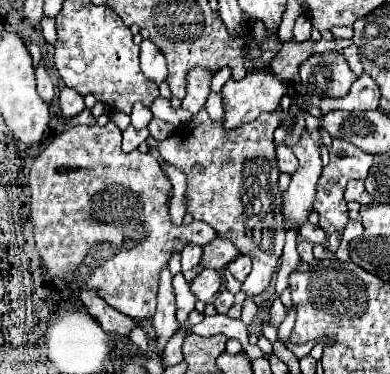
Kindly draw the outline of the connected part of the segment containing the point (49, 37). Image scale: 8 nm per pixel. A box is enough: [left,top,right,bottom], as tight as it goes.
[40,18,56,44]

